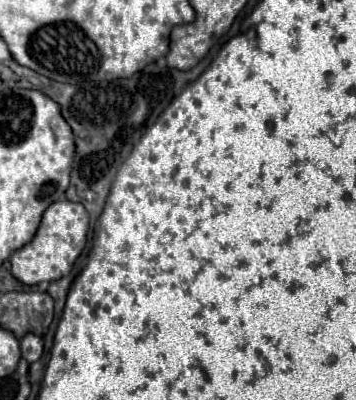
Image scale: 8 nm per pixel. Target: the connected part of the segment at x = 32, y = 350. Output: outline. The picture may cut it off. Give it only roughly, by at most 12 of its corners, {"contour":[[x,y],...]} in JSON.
{"contour":[[26,334],[20,340],[28,364],[42,356],[42,338]]}

